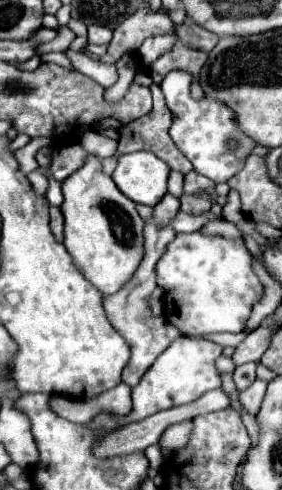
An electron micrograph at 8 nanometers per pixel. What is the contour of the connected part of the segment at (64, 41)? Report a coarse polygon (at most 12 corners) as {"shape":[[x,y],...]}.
{"shape":[[61,27],[52,42],[42,44],[40,53],[64,52],[70,47],[74,33]]}

